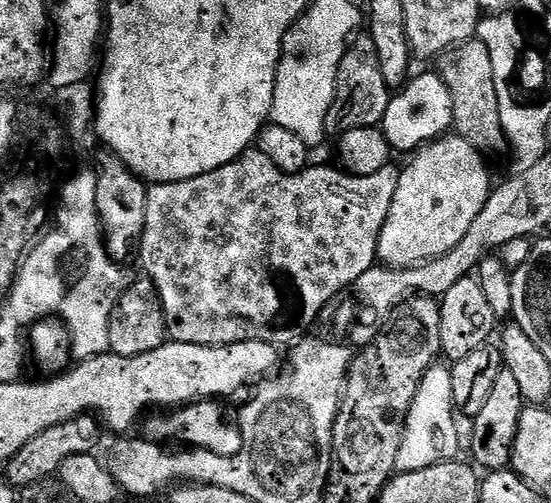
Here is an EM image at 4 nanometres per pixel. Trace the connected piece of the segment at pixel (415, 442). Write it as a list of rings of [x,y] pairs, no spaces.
[[[442,365],[432,366],[418,387],[418,395],[414,395],[414,403],[404,424],[402,447],[398,451],[396,468],[399,472],[422,471],[443,461],[454,461],[461,452],[457,432],[454,431],[457,410],[452,404],[452,371],[448,367],[443,369]]]

